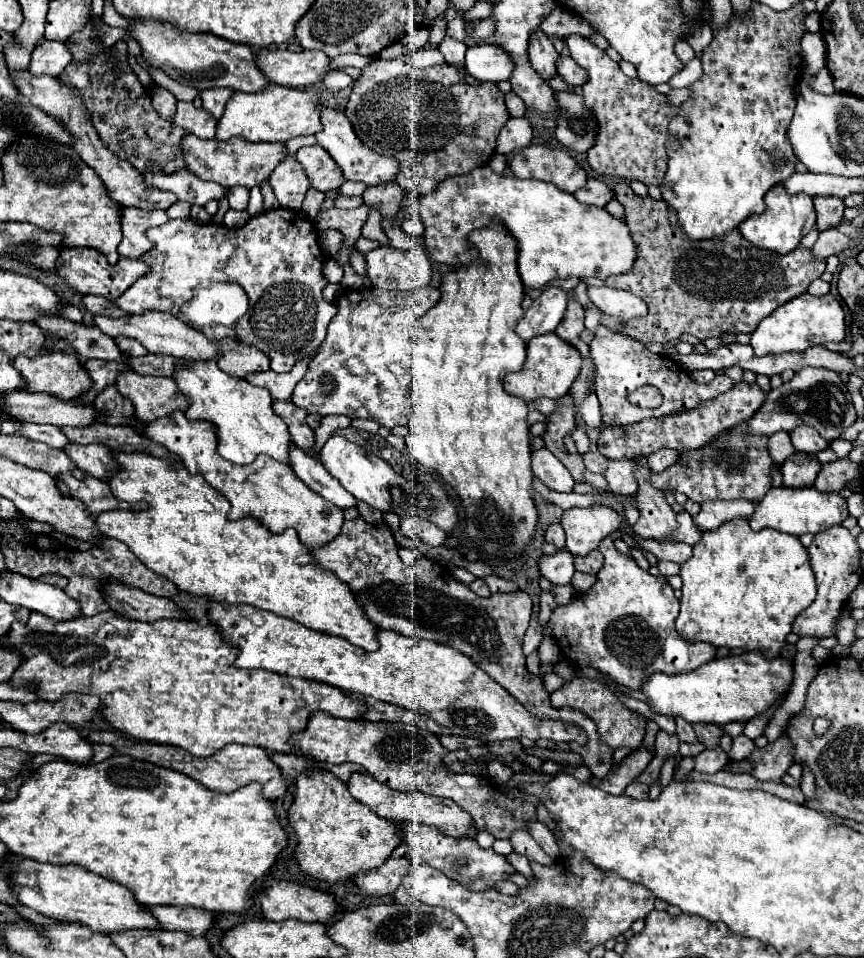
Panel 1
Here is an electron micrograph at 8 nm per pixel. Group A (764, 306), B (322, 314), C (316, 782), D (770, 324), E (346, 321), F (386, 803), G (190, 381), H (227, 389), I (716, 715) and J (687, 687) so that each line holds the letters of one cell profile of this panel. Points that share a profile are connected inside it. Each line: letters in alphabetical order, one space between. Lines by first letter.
A
B
C
D
E
F
G H
I J

